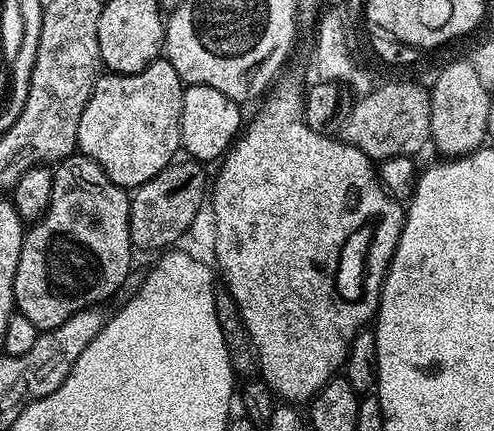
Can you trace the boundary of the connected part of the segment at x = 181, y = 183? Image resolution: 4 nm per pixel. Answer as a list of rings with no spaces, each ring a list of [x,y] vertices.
[[[176,161],[170,163],[157,177],[145,181],[140,187],[134,188],[130,192],[131,208],[129,209],[129,237],[131,238],[132,248],[143,251],[162,252],[170,248],[191,226],[195,223],[195,218],[199,215],[199,210],[204,210],[205,196],[209,191],[209,175],[206,175],[204,164],[198,161]]]

